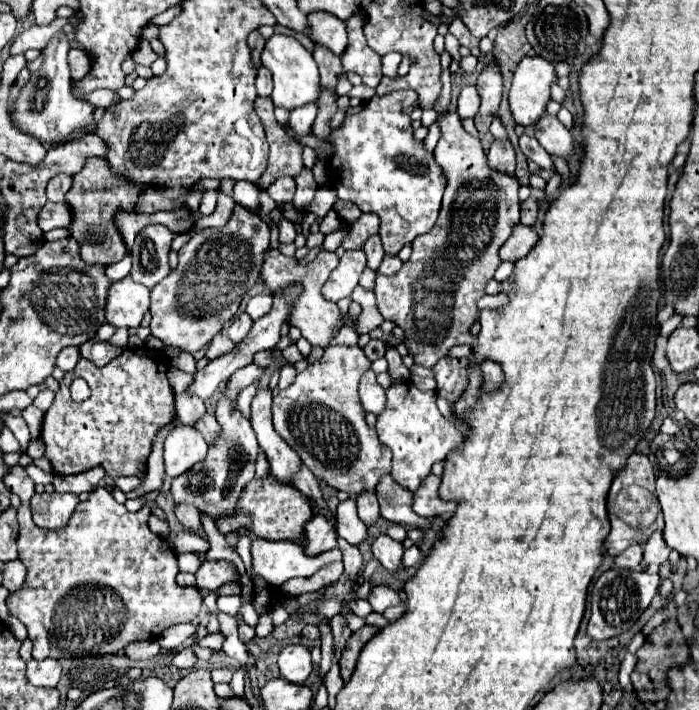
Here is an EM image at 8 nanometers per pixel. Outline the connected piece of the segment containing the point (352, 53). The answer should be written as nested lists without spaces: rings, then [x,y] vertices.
[[[354,12],[348,18],[348,46],[344,50],[344,54],[340,56],[342,68],[346,72],[356,72],[358,76],[362,76],[364,84],[370,88],[376,88],[382,72],[380,72],[380,56],[374,54],[374,50],[370,50],[370,46],[366,44],[364,32],[362,32],[362,18]]]

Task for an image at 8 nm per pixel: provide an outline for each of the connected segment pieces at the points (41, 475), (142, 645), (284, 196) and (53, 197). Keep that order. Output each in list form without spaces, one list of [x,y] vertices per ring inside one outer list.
[[[30,465],[26,468],[28,476],[35,482],[35,484],[46,485],[52,483],[54,475],[47,473],[34,465]]]
[[[152,640],[152,642],[132,642],[132,644],[128,644],[124,648],[124,652],[126,652],[126,656],[130,660],[138,662],[138,660],[150,660],[150,658],[154,658],[160,652],[160,646],[158,646],[156,640]]]
[[[282,176],[282,178],[278,178],[276,182],[272,182],[272,184],[268,186],[268,194],[270,194],[270,198],[272,198],[276,204],[290,202],[290,200],[294,198],[294,190],[296,190],[294,178],[290,178],[290,176]]]
[[[58,174],[54,176],[50,182],[48,182],[48,188],[46,188],[46,196],[50,202],[64,202],[66,198],[66,192],[70,190],[72,186],[72,176],[68,174]]]

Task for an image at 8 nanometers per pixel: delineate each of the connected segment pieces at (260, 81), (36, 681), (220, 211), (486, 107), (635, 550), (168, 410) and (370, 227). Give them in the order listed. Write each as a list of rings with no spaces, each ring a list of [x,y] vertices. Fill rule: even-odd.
[[[260,66],[260,68],[258,68],[256,90],[258,90],[258,96],[270,96],[270,90],[272,90],[272,78],[270,78],[270,70],[266,70],[266,66]]]
[[[30,660],[26,676],[28,682],[34,686],[56,686],[62,676],[62,666],[58,660]]]
[[[220,188],[216,190],[216,194],[218,199],[214,214],[197,218],[196,222],[194,222],[194,230],[192,232],[198,232],[198,230],[208,228],[208,226],[220,228],[220,226],[224,226],[228,222],[228,216],[230,216],[230,212],[234,208],[234,200],[232,200],[232,196],[224,194]]]
[[[486,66],[476,82],[478,94],[482,98],[478,116],[494,116],[502,98],[502,76],[498,66]]]
[[[630,546],[630,550],[624,550],[616,556],[614,566],[616,568],[636,568],[642,562],[642,546]]]
[[[124,348],[120,356],[116,356],[102,368],[94,366],[88,358],[80,358],[76,368],[72,372],[66,372],[54,396],[52,406],[44,414],[44,426],[40,438],[46,446],[44,456],[50,460],[54,472],[60,476],[68,476],[68,474],[80,474],[94,466],[100,466],[112,478],[142,476],[146,472],[146,460],[152,448],[154,434],[162,424],[170,420],[174,412],[174,392],[170,388],[166,372],[168,372],[166,356],[150,348]],[[76,376],[84,378],[92,390],[90,398],[84,402],[76,402],[70,396],[70,384]]]
[[[362,214],[354,224],[350,224],[350,234],[344,238],[342,248],[354,250],[360,248],[370,236],[378,234],[380,218],[376,214]]]

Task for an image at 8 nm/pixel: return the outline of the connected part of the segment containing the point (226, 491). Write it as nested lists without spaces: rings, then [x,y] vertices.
[[[224,394],[218,400],[216,420],[222,426],[222,434],[210,446],[206,460],[188,470],[186,474],[174,478],[170,488],[174,504],[192,504],[198,508],[198,512],[210,516],[212,520],[222,516],[234,516],[234,508],[244,486],[254,478],[254,464],[258,456],[258,442],[250,422],[238,412],[236,406],[232,406],[224,398]]]

